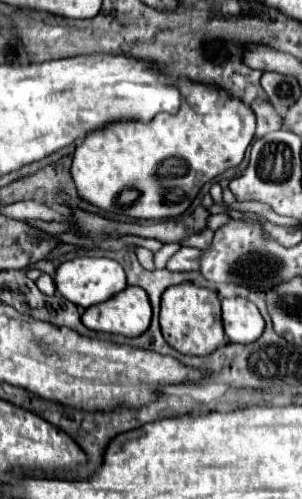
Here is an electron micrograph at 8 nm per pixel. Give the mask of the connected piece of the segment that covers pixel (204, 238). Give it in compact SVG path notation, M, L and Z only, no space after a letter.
M203 229L201 233L195 233L191 237L187 237L181 245L189 245L189 247L197 247L197 249L209 249L213 241L213 231L211 229Z

